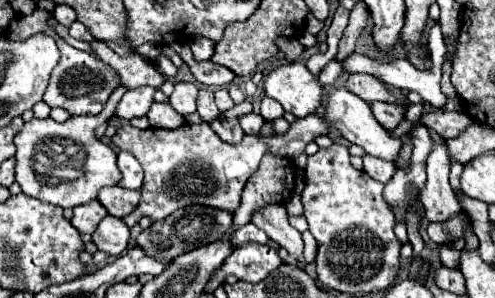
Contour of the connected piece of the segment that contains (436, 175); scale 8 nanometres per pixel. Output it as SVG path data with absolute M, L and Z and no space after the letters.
M434 144L434 150L428 156L428 180L420 190L420 204L424 208L424 218L428 222L444 222L456 212L462 212L462 206L448 182L450 160L446 144Z

